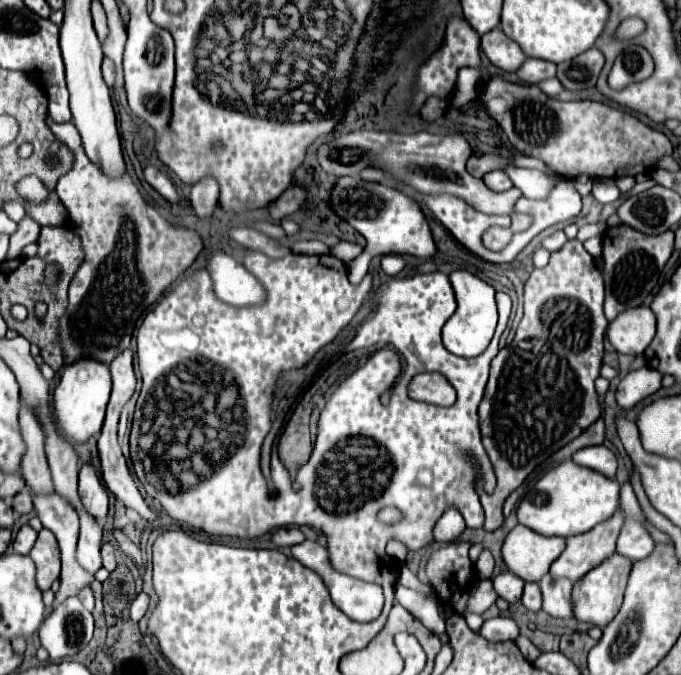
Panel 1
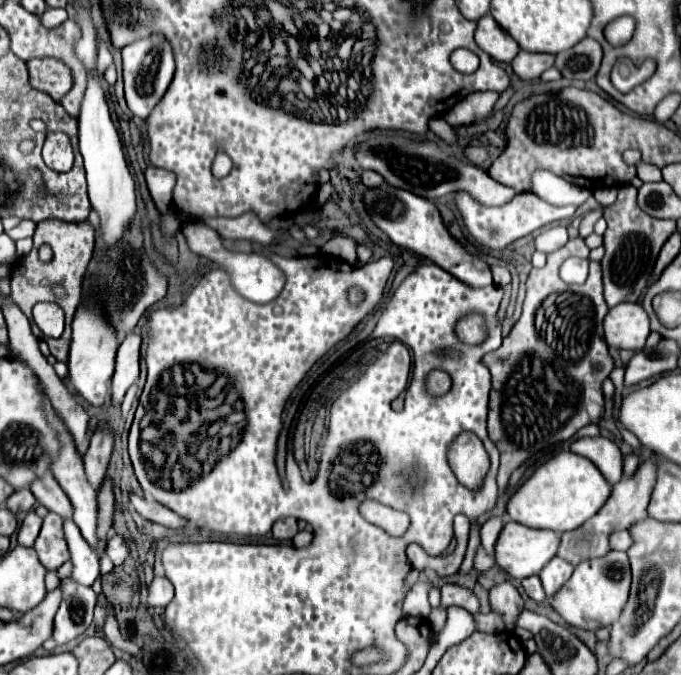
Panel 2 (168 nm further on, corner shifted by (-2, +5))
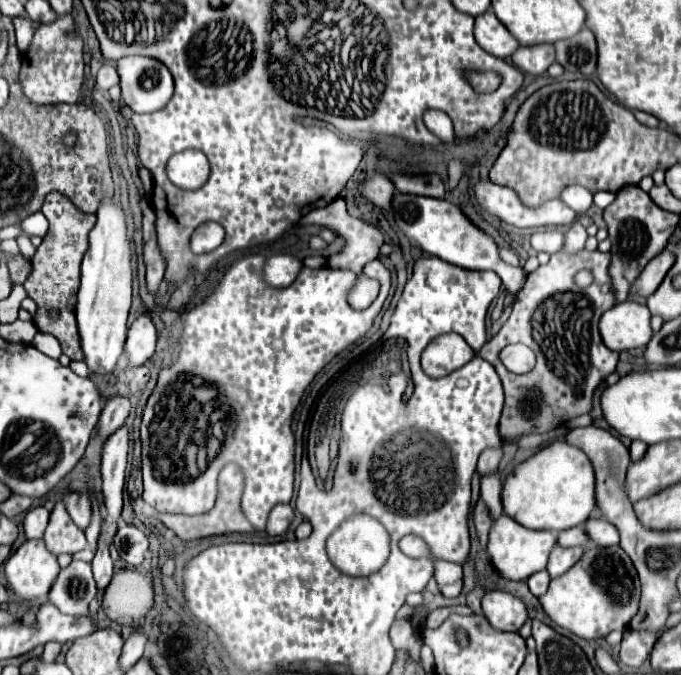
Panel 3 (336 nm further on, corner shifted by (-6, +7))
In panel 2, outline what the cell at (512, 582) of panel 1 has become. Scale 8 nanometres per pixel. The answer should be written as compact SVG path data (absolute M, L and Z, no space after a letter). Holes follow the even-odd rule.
M503 581L495 587L491 587L489 601L491 601L491 609L503 615L503 621L505 621L507 629L511 631L513 617L517 617L523 611L523 599L521 599L519 591L509 581Z

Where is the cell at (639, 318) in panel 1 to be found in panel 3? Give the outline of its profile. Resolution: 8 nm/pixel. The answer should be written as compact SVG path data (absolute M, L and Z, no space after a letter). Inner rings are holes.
M635 301L617 303L601 317L599 331L603 343L611 351L629 351L635 347L645 347L653 335L649 319L651 313L645 305L639 305Z

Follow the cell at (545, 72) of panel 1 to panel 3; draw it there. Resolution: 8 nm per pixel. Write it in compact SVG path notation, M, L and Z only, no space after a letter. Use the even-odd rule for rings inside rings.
M539 43L539 45L529 45L529 47L519 47L511 55L513 63L531 75L541 75L547 71L547 67L555 61L555 49L551 43Z

